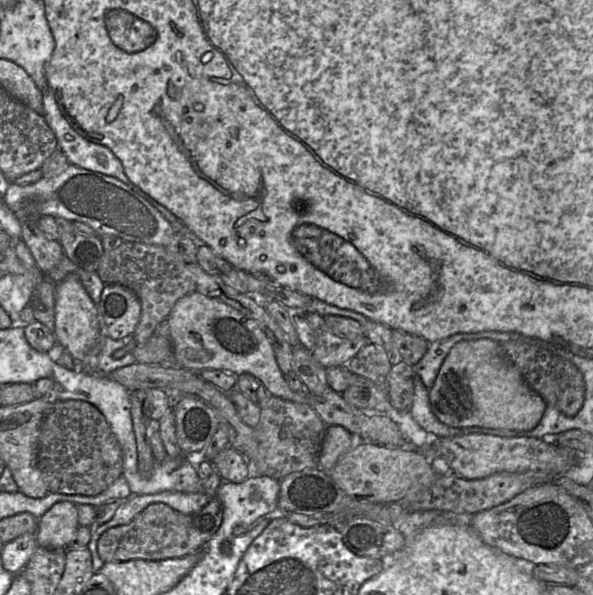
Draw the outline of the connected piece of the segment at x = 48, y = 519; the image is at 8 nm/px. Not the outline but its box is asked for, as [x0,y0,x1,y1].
[36,502,78,549]

